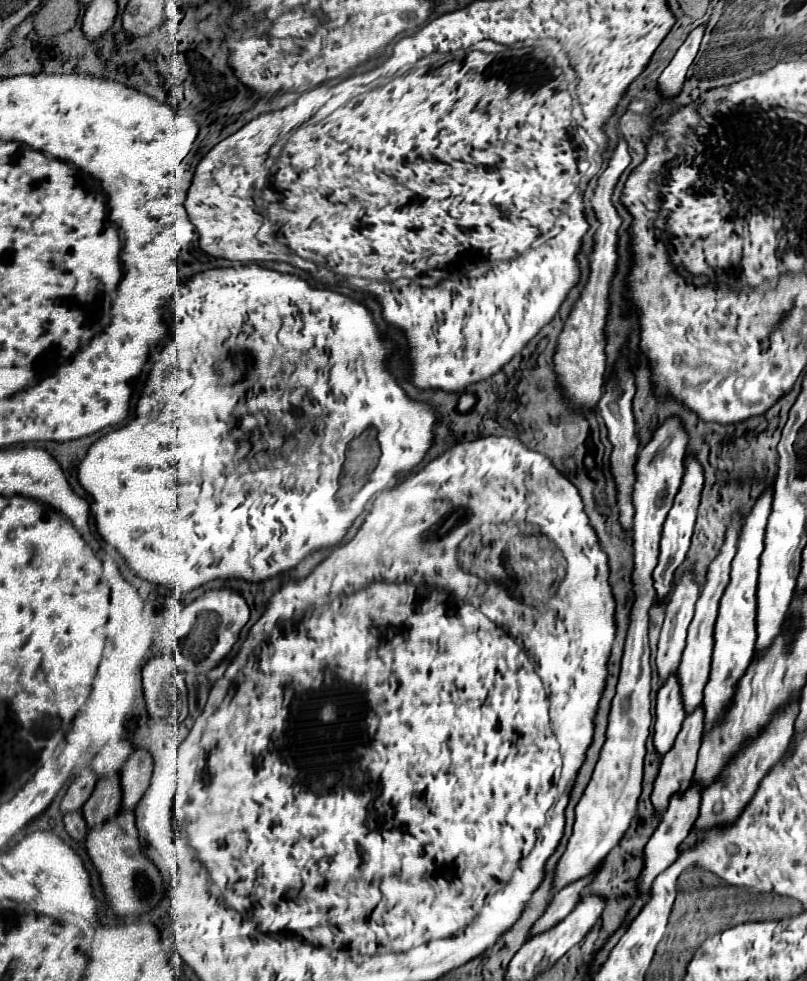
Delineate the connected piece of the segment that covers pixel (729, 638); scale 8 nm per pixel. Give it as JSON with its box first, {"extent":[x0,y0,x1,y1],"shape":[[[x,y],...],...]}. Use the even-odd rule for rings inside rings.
{"extent":[704,488,772,730],"shape":[[[766,488],[750,516],[746,518],[746,524],[742,528],[740,534],[740,542],[738,542],[738,552],[732,560],[732,574],[730,574],[730,584],[724,590],[724,596],[720,600],[720,610],[718,610],[718,620],[716,620],[716,628],[714,628],[714,654],[712,654],[712,670],[710,670],[710,680],[706,684],[704,690],[704,716],[706,716],[706,726],[704,730],[708,730],[708,726],[714,726],[714,718],[718,718],[718,714],[722,714],[722,706],[726,706],[726,702],[730,700],[730,694],[734,694],[734,682],[738,682],[738,676],[744,674],[746,666],[750,664],[752,656],[754,656],[754,646],[756,646],[756,592],[758,592],[758,568],[760,568],[760,554],[764,550],[764,534],[766,534],[766,524],[768,524],[768,516],[772,512],[772,488]]]}

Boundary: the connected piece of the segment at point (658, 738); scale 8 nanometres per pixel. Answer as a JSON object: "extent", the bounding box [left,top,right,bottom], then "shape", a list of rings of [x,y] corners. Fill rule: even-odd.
{"extent":[654,674,686,756],"shape":[[[670,674],[666,682],[660,684],[656,694],[656,724],[654,724],[654,748],[660,756],[670,750],[682,720],[686,718],[684,704],[682,704],[682,690],[678,682],[678,674]]]}

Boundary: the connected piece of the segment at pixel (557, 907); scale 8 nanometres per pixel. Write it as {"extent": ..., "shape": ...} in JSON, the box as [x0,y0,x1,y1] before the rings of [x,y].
{"extent":[532,870,596,936],"shape":[[[592,870],[590,874],[586,874],[584,878],[578,878],[574,882],[570,882],[566,888],[562,888],[558,894],[554,894],[554,898],[550,900],[550,906],[546,910],[546,914],[534,924],[532,928],[532,936],[540,934],[542,930],[548,930],[550,926],[554,926],[556,922],[560,922],[562,918],[566,918],[566,914],[570,914],[570,910],[574,910],[574,906],[580,900],[580,892],[594,880],[596,870]]]}

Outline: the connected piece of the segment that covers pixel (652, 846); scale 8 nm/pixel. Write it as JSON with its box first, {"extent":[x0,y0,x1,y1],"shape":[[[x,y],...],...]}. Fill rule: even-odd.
{"extent":[622,780,702,934],"shape":[[[692,780],[692,786],[690,786],[688,790],[684,790],[682,794],[674,794],[674,796],[670,798],[670,804],[668,804],[666,812],[662,814],[662,822],[658,824],[654,836],[652,836],[650,842],[646,844],[646,850],[644,850],[644,872],[642,872],[642,882],[640,882],[640,886],[642,886],[642,898],[638,898],[634,910],[630,910],[630,918],[626,918],[626,926],[622,926],[622,934],[626,932],[630,920],[640,912],[640,908],[642,908],[644,902],[648,900],[648,890],[650,890],[650,884],[654,882],[654,878],[656,878],[660,872],[664,872],[664,870],[678,858],[678,846],[684,842],[684,838],[688,836],[690,828],[694,826],[694,822],[696,822],[696,818],[698,818],[700,800],[702,800],[702,786],[700,786],[696,780]]]}

